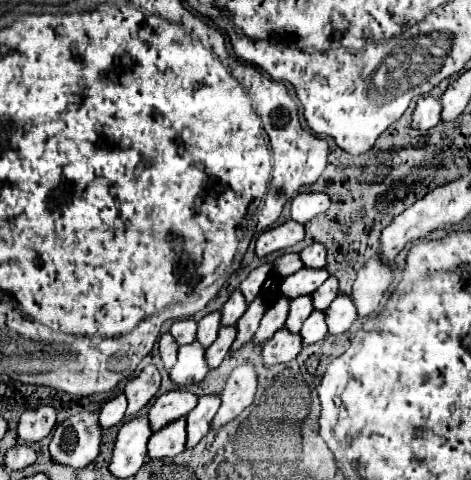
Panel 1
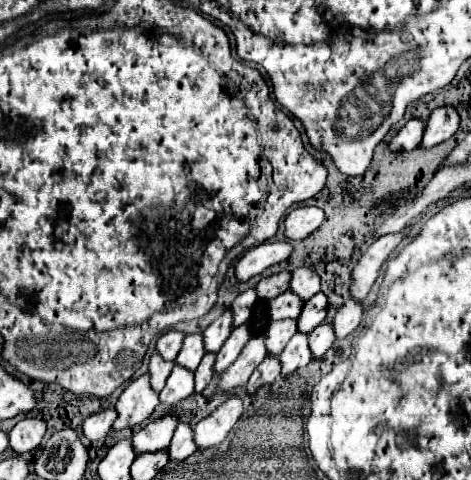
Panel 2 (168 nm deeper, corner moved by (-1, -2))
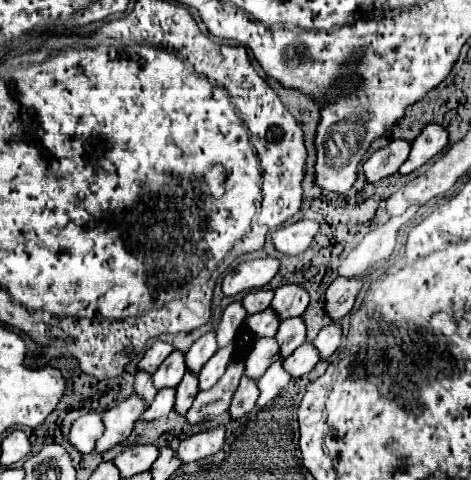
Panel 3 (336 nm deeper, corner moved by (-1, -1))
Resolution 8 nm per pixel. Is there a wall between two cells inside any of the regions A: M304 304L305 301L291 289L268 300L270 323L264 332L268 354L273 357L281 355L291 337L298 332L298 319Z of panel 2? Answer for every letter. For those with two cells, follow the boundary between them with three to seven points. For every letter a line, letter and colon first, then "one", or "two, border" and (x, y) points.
A: two, border (297, 319), (293, 317), (270, 321)

